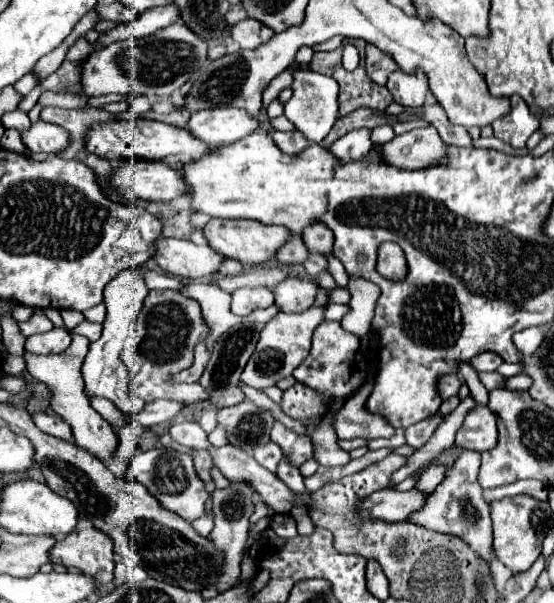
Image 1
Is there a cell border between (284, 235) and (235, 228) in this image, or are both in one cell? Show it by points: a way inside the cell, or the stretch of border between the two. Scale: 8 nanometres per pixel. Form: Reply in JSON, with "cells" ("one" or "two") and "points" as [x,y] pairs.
{"cells":"one","points":[[260,238]]}

